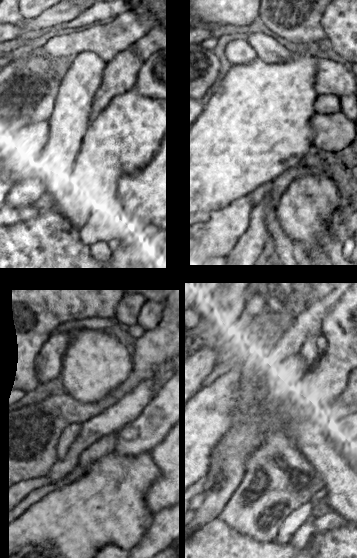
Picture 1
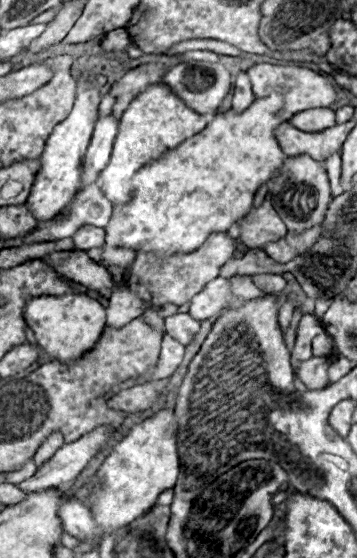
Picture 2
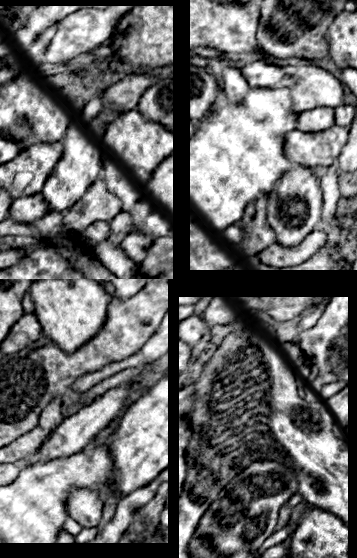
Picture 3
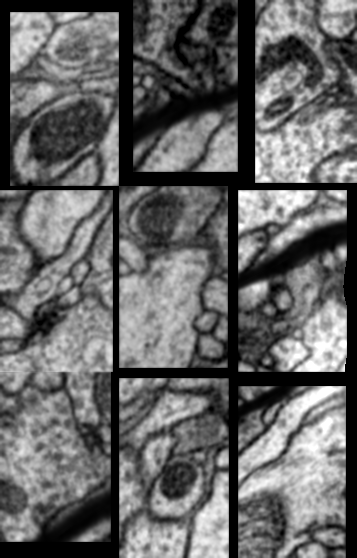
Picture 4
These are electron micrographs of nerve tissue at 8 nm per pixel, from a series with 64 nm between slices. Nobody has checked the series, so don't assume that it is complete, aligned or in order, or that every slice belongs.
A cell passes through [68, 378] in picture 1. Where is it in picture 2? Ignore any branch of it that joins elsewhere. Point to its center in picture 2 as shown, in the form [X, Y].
[67, 326]

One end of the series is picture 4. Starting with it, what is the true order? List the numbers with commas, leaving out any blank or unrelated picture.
4, 1, 3, 2

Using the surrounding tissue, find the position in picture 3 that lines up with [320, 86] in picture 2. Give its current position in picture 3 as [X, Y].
[322, 83]

